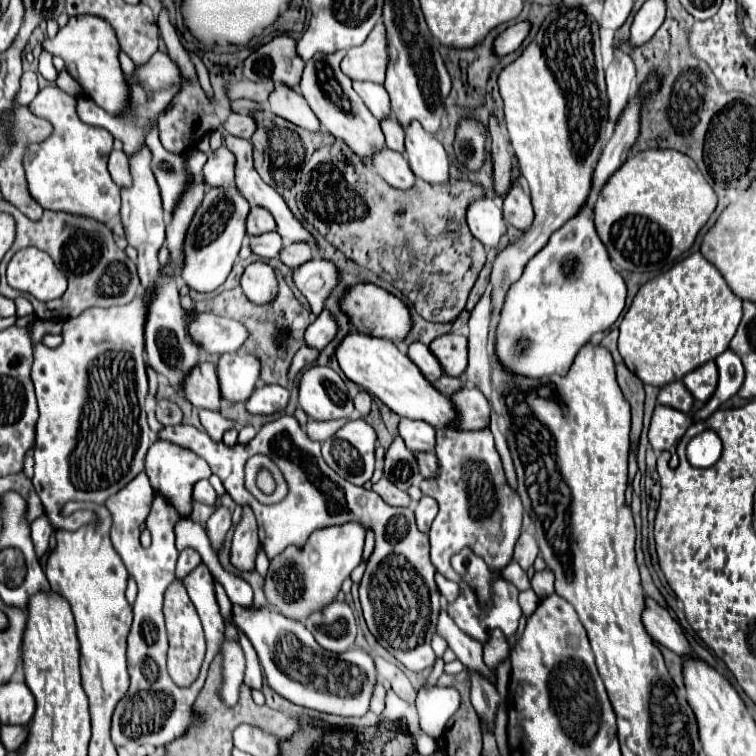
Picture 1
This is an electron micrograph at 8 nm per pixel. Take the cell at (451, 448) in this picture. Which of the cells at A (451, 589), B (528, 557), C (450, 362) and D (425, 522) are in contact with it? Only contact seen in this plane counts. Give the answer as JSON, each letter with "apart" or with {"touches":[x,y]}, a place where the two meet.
{"A":{"touches":[447,577]},"B":{"touches":[515,545]},"C":"apart","D":{"touches":[437,512]}}

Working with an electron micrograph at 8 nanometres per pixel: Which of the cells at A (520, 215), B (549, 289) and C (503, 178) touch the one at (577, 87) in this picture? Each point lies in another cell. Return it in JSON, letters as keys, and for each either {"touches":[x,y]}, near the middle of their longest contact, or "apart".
{"A":{"touches":[532,206]},"B":{"touches":[556,229]},"C":{"touches":[510,143]}}

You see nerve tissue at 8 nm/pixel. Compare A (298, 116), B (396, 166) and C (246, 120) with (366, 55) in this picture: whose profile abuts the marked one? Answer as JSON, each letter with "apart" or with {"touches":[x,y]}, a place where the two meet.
{"A":"apart","B":"apart","C":"apart"}

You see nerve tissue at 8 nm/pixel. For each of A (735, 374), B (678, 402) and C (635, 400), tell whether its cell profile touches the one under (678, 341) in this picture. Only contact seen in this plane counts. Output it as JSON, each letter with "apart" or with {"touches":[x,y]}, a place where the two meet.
{"A":{"touches":[721,353]},"B":{"touches":[670,383]},"C":{"touches":[633,373]}}

